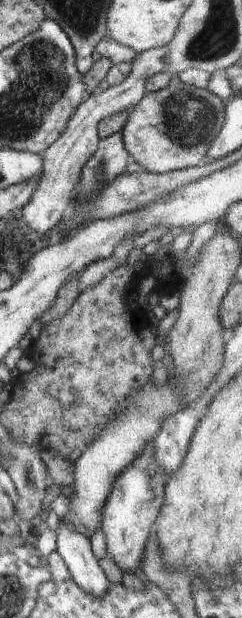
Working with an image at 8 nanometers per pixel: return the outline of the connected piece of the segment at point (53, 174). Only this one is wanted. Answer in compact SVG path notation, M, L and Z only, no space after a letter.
M162 46L159 48L152 48L139 54L139 60L132 63L132 69L130 69L128 77L117 86L110 86L106 91L96 90L94 93L86 96L86 99L78 106L78 109L74 112L74 115L68 120L66 129L60 134L60 137L56 139L54 143L44 153L43 156L43 172L39 177L36 189L30 198L30 201L23 207L22 221L28 224L28 227L34 229L39 234L44 234L46 231L53 229L64 217L70 209L72 193L80 179L80 172L82 167L88 158L97 150L99 139L99 123L103 117L117 114L125 109L132 109L142 99L145 93L145 85L147 79L154 74L167 71L167 59L169 54L169 47Z

